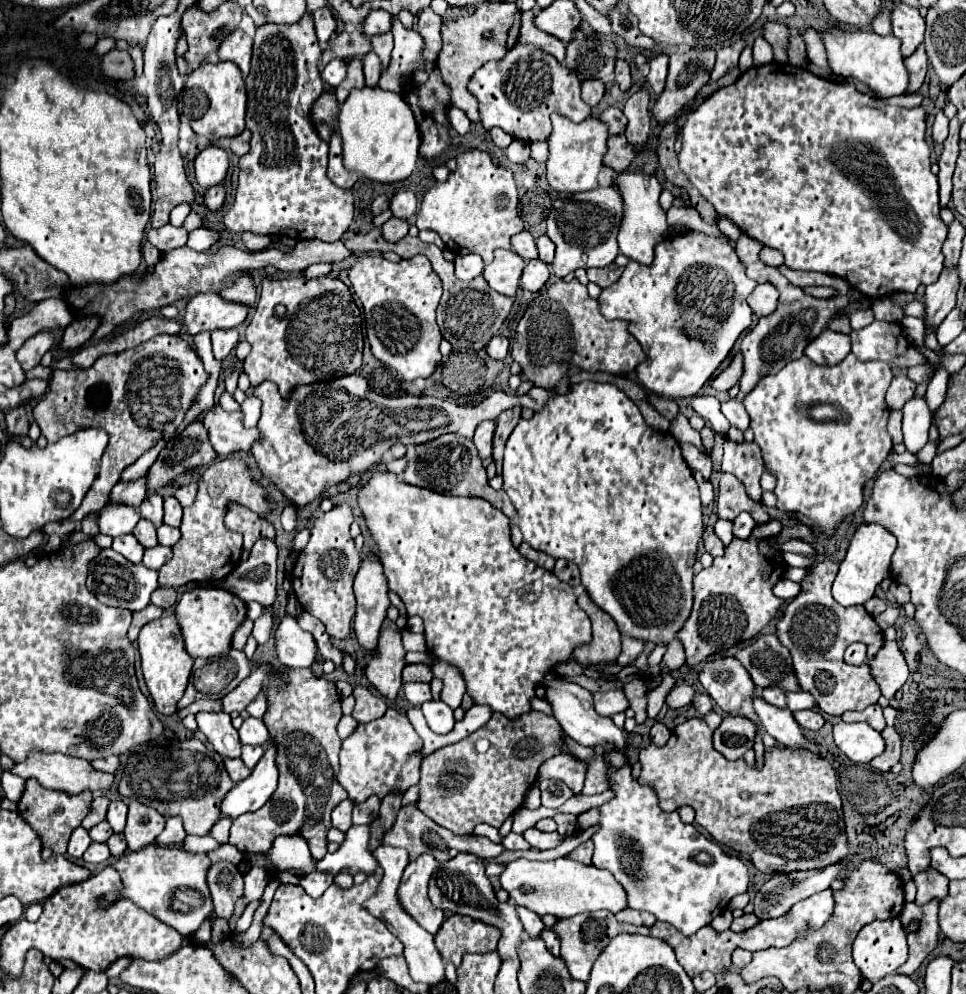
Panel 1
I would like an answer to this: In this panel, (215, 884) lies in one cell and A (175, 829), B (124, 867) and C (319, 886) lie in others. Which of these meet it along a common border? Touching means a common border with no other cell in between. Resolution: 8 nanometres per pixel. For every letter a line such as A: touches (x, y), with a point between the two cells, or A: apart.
A: apart
B: touches (208, 889)
C: apart

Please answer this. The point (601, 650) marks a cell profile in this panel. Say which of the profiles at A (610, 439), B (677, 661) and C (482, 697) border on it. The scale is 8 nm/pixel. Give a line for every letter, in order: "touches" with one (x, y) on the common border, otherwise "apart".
A: touches (603, 610)
B: apart
C: touches (590, 623)

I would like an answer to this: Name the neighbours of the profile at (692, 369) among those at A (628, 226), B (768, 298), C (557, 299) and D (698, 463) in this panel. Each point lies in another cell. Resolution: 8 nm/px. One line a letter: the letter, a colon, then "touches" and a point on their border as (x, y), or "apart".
A: touches (653, 254)
B: touches (747, 302)
C: touches (628, 332)
D: apart

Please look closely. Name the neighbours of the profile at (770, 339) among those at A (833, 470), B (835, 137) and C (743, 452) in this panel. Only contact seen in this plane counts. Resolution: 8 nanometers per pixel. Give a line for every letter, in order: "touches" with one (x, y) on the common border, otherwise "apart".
A: touches (771, 373)
B: touches (752, 238)
C: apart

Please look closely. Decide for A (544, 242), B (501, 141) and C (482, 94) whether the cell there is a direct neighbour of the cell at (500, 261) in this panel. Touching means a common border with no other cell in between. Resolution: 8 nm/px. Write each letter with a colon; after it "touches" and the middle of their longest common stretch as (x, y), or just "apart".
A: apart
B: apart
C: apart

